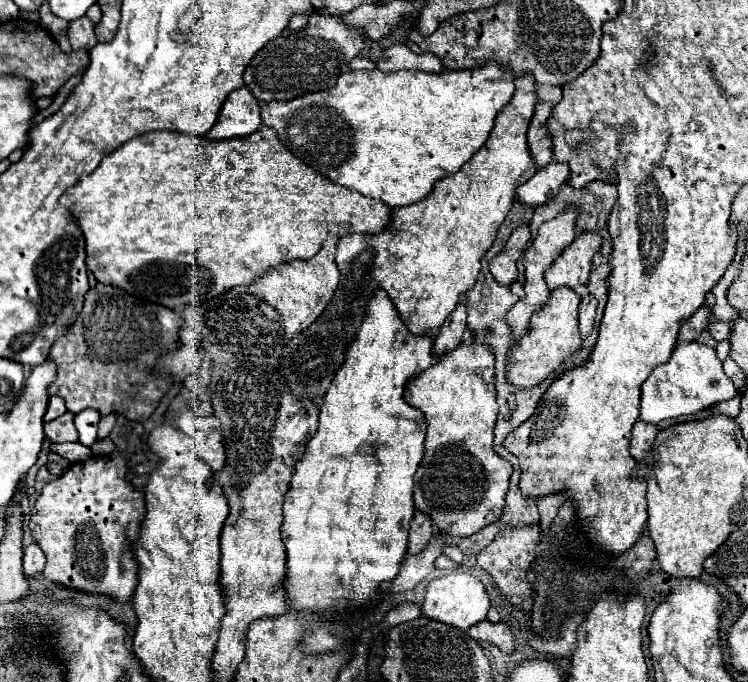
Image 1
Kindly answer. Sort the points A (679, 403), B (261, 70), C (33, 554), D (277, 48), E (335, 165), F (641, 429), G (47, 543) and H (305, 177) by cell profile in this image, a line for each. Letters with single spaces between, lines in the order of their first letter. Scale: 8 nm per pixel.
A
B D
C
E
F
G
H

